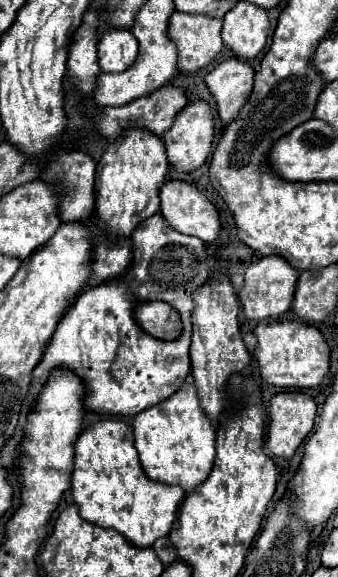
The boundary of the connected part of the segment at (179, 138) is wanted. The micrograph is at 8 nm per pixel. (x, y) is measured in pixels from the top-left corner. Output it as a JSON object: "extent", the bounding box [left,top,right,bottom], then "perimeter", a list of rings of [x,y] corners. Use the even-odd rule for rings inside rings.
{"extent":[163,101,213,173],"perimeter":[[[191,101],[175,119],[173,127],[163,135],[169,165],[179,173],[191,173],[207,161],[213,145],[213,115],[205,101]]]}

